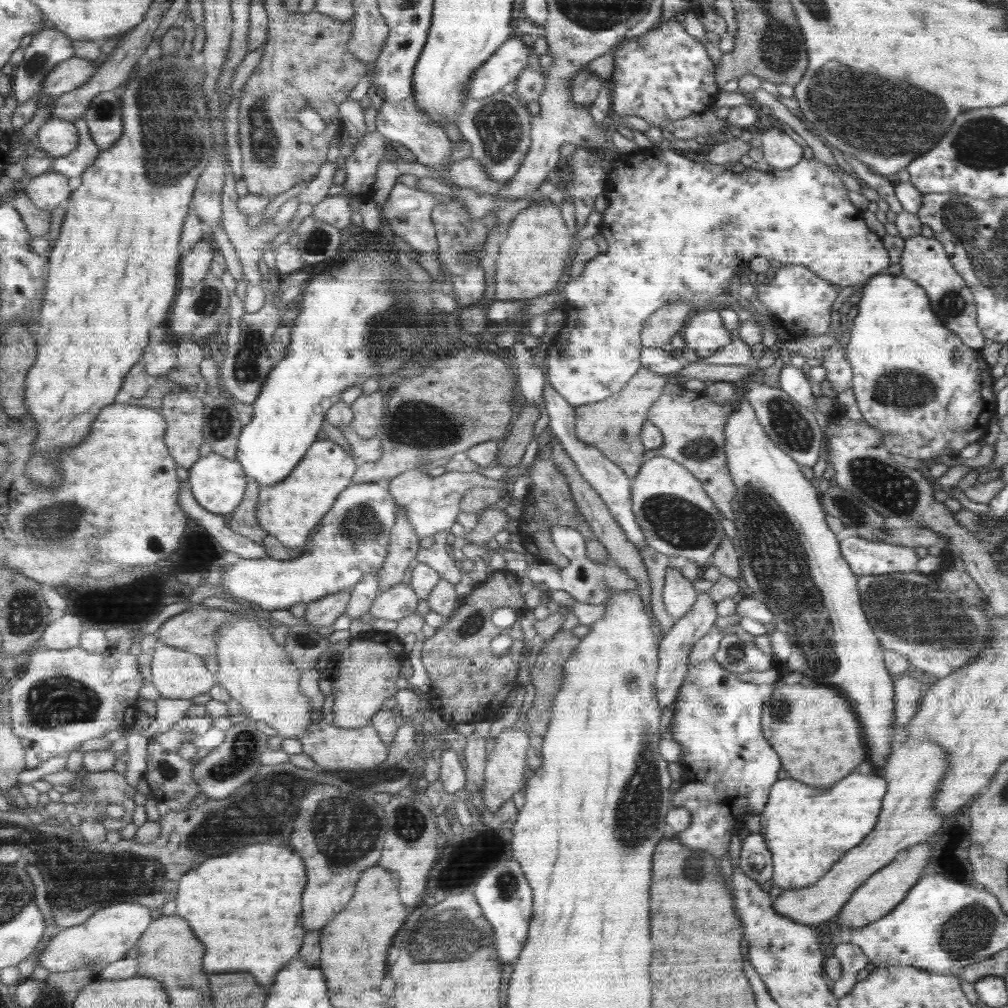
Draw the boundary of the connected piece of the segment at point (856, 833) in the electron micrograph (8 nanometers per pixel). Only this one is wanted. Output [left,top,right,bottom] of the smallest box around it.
[759,774,886,891]

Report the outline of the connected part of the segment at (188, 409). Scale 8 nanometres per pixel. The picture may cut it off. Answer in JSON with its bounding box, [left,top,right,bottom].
[163,390,206,469]

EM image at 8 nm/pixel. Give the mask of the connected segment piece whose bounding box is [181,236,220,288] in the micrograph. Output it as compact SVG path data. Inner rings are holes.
M209 236L204 238L190 255L184 257L182 287L200 285L211 274L212 264L219 253L216 242Z

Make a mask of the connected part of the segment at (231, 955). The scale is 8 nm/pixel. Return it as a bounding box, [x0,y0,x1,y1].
[178,844,306,986]

